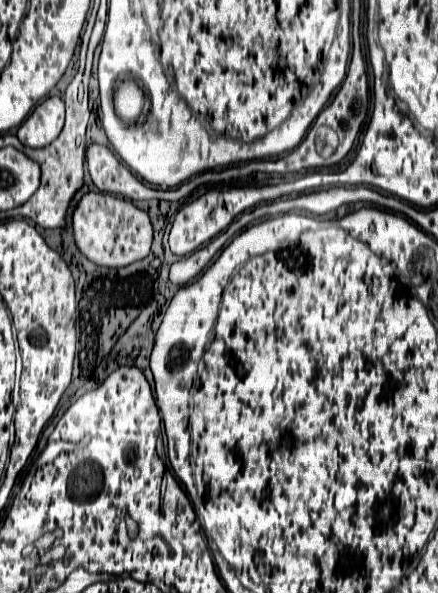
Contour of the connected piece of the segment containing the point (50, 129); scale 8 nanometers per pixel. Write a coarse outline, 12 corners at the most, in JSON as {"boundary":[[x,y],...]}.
{"boundary":[[59,96],[41,102],[19,126],[23,146],[51,144],[65,122]]}

